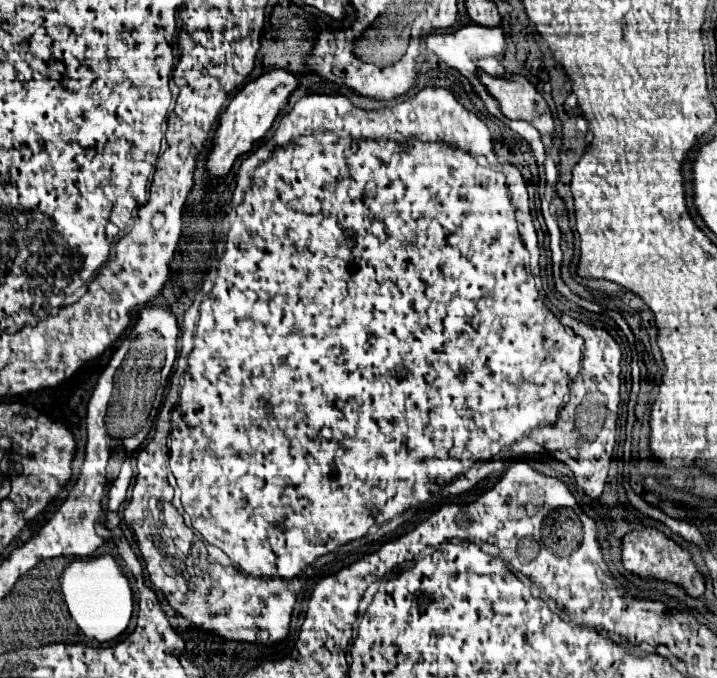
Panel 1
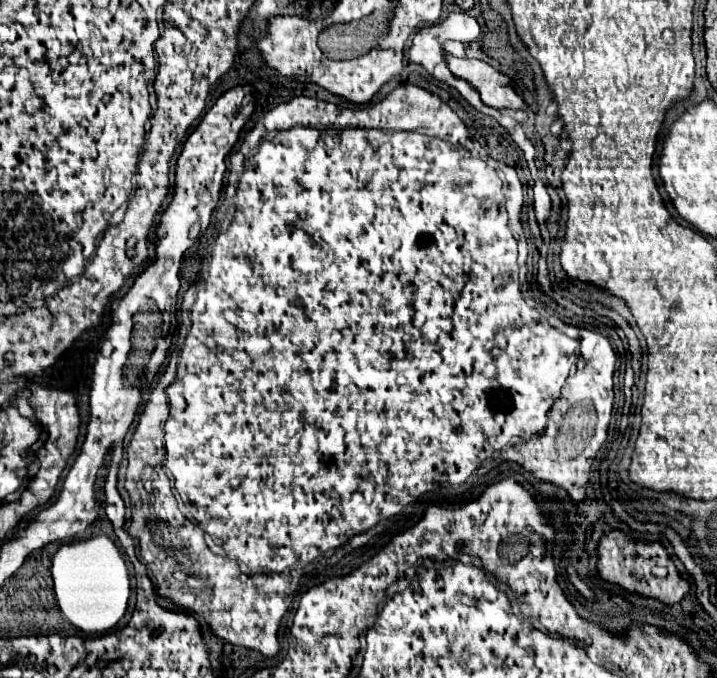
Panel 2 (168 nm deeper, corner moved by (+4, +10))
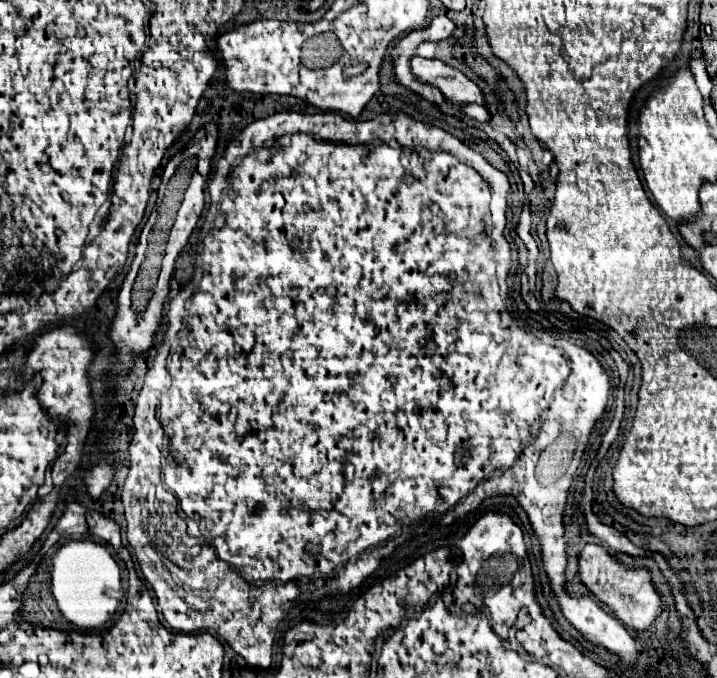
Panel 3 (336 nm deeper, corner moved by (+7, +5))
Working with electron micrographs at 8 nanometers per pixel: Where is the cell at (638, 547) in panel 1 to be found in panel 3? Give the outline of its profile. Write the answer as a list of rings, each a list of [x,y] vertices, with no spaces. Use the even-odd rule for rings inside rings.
[[[588,543],[580,549],[580,581],[612,611],[616,617],[632,627],[632,629],[648,629],[654,625],[656,617],[662,613],[662,595],[652,585],[652,577],[648,569],[628,569],[624,563],[620,563],[616,557],[608,555],[602,545]]]

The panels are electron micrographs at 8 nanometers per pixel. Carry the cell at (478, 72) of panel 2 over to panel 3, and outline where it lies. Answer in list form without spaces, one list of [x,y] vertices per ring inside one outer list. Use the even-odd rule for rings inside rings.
[[[414,55],[412,73],[420,81],[436,85],[444,93],[444,97],[448,97],[450,101],[454,101],[460,107],[472,105],[472,103],[478,103],[484,107],[488,105],[482,89],[470,77],[466,77],[462,71],[454,69],[452,65],[448,65],[440,59],[424,59],[424,57]]]

